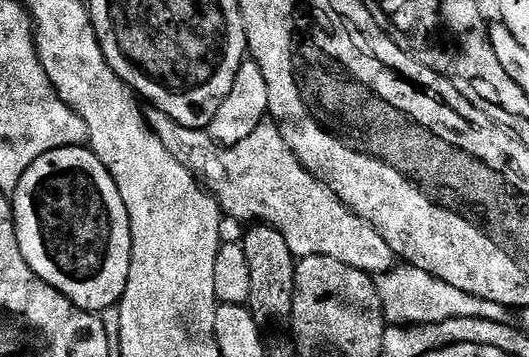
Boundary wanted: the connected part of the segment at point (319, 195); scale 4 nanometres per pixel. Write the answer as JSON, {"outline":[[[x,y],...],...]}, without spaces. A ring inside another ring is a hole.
{"outline":[[[151,107],[146,112],[146,120],[160,142],[168,146],[168,154],[181,160],[205,184],[229,219],[242,220],[244,224],[270,224],[284,234],[284,242],[288,242],[288,250],[292,250],[295,258],[337,258],[339,262],[371,274],[395,267],[392,246],[384,242],[376,226],[344,206],[324,181],[303,168],[288,142],[284,142],[277,124],[264,122],[243,141],[221,145],[210,137],[209,131],[180,126],[180,122],[168,118],[159,108]]]}

